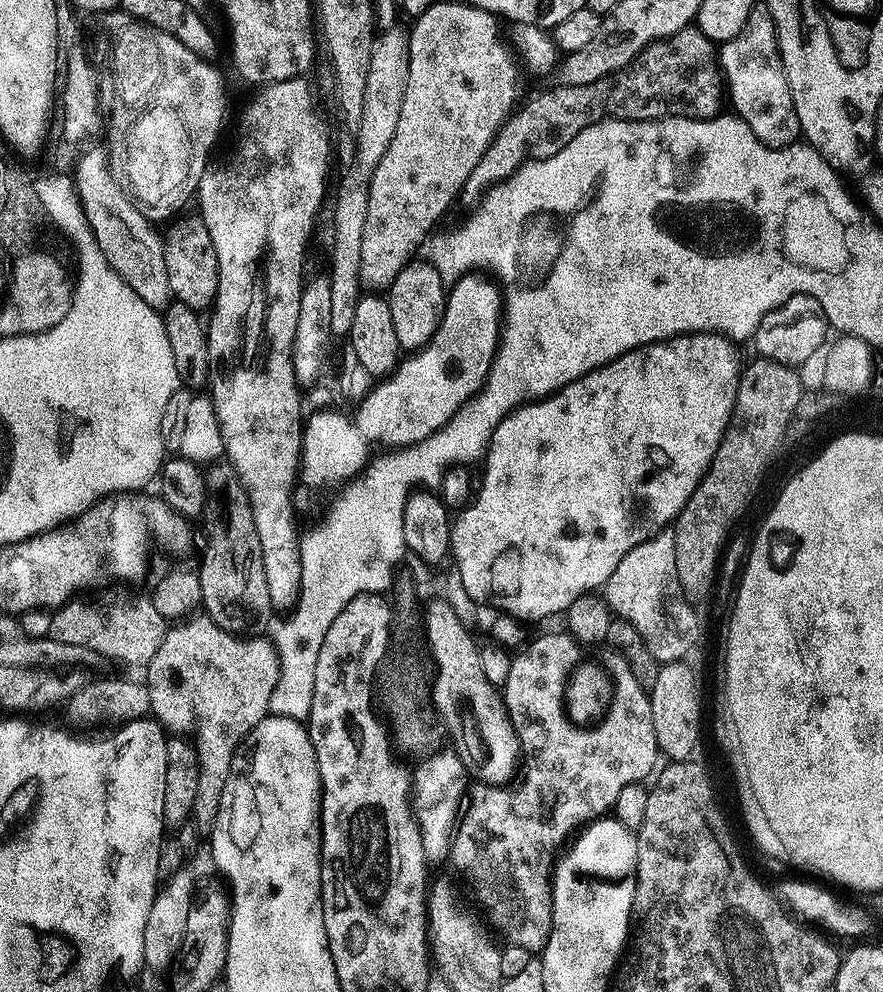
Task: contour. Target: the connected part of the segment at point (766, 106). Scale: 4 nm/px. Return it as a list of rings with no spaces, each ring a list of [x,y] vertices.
[[[758,2],[750,10],[750,18],[746,18],[746,26],[738,30],[734,38],[723,41],[718,48],[718,68],[726,85],[726,100],[732,103],[731,111],[740,116],[750,130],[768,148],[789,148],[801,139],[798,114],[794,110],[794,98],[790,90],[790,82],[786,82],[786,70],[782,66],[782,58],[778,50],[778,38],[774,18],[770,18],[770,10],[763,2]]]

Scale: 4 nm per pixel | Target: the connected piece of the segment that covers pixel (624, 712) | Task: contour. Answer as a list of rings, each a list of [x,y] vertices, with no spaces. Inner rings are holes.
[[[561,630],[561,632],[548,632],[545,636],[538,637],[532,645],[530,644],[523,650],[517,651],[511,657],[509,677],[506,678],[506,682],[502,687],[502,699],[504,701],[504,711],[508,714],[508,721],[512,724],[513,731],[516,732],[519,751],[523,755],[525,752],[526,755],[533,756],[536,760],[528,760],[525,764],[523,761],[522,770],[524,766],[524,777],[521,780],[513,779],[511,782],[502,784],[481,784],[476,782],[467,789],[466,803],[463,805],[458,817],[458,823],[454,829],[450,861],[452,860],[453,866],[472,883],[472,888],[476,891],[476,900],[484,907],[485,913],[483,912],[483,915],[486,917],[486,920],[486,915],[488,915],[489,921],[487,920],[487,923],[490,925],[491,931],[501,941],[504,939],[504,942],[507,942],[509,945],[524,947],[531,954],[536,954],[546,946],[548,935],[552,929],[550,869],[553,867],[554,857],[557,855],[558,849],[565,843],[564,838],[568,834],[570,836],[579,826],[601,819],[605,814],[611,813],[614,802],[618,800],[618,793],[623,787],[647,781],[647,776],[650,775],[649,777],[651,777],[654,769],[657,767],[656,756],[658,757],[658,749],[654,738],[654,718],[652,717],[652,701],[649,693],[640,685],[638,678],[634,678],[634,673],[630,671],[630,666],[621,652],[617,652],[611,646],[596,646],[591,650],[586,650],[585,645],[564,630]],[[544,652],[552,652],[552,657],[549,660],[544,660]]]

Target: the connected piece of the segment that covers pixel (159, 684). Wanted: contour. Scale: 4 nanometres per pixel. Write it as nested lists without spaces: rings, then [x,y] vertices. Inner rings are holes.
[[[192,614],[173,623],[165,631],[162,646],[158,646],[158,654],[154,654],[154,658],[146,665],[146,672],[151,715],[169,733],[191,738],[195,743],[196,752],[200,756],[200,773],[198,798],[194,802],[192,816],[201,829],[211,829],[234,775],[232,755],[239,750],[243,740],[245,743],[251,737],[252,731],[264,721],[264,717],[269,715],[270,698],[280,678],[280,655],[271,639],[263,635],[228,632],[225,628],[219,628],[208,615]]]

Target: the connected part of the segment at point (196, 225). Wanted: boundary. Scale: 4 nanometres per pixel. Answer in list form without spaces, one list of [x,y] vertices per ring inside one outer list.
[[[181,215],[173,219],[168,233],[163,233],[166,278],[170,278],[170,290],[177,301],[197,310],[211,309],[218,290],[218,258],[214,254],[214,242],[210,230],[206,230],[199,215]]]

